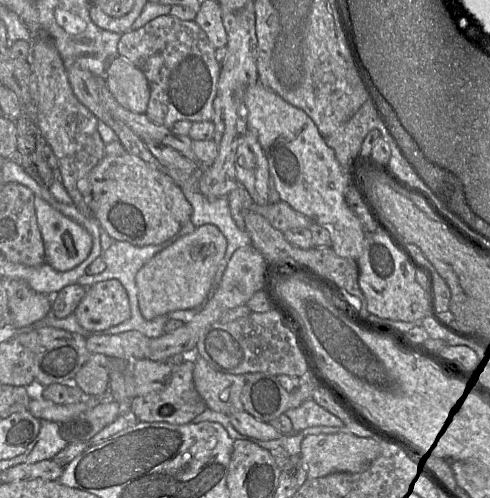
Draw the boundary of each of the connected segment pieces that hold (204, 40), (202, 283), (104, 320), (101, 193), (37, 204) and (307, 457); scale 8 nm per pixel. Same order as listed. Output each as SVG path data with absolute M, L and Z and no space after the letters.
M159 16L137 30L122 34L118 57L129 61L145 75L150 88L145 115L152 123L171 129L178 121L212 120L221 65L216 60L216 49L194 21Z
M204 224L154 255L136 274L138 305L142 316L152 320L176 310L200 308L213 293L213 279L227 249L227 240L212 224Z
M116 279L97 282L85 290L73 314L92 333L107 330L130 317L127 292Z
M125 152L118 156L104 156L90 171L89 181L92 217L114 240L129 242L135 246L158 245L169 240L190 221L192 206L186 200L182 189L171 177L135 155Z
M39 196L34 197L34 207L44 244L45 263L61 272L81 264L92 249L89 232Z
M346 433L306 436L301 443L300 456L305 464L308 479L334 473L356 473L365 468L379 454L379 442L372 437L357 437Z

